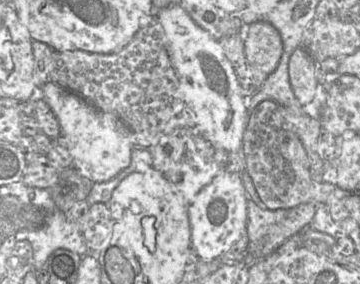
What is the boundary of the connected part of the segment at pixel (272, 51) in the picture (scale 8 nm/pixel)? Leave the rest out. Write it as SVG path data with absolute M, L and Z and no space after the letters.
M256 21L248 25L245 35L248 76L257 86L276 69L283 52L278 30L270 23Z

